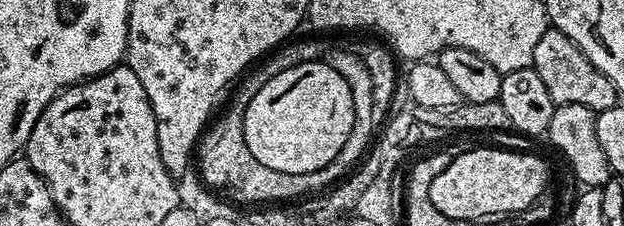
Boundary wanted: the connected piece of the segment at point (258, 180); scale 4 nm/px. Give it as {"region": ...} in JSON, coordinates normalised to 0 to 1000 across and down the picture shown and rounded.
{"region":[[[367,465],[356,487],[356,500],[330,558],[329,584],[316,628],[316,761],[337,841],[349,841],[359,876],[377,898],[381,898],[380,889],[466,898],[471,894],[466,889],[471,872],[492,872],[505,854],[498,832],[498,783],[438,757],[438,739],[412,721],[412,704],[405,704],[393,633],[393,597],[383,606],[383,571],[389,558],[383,500],[377,500],[377,482]]]}

